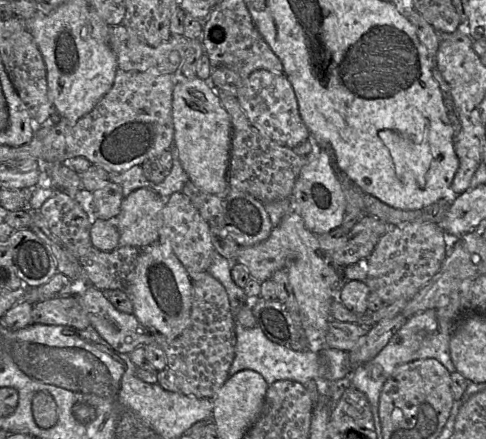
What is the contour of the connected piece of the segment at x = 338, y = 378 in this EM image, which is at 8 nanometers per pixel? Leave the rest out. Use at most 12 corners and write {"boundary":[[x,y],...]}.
{"boundary":[[235,323],[229,376],[327,384],[331,410],[351,385],[349,353],[293,349]]}

